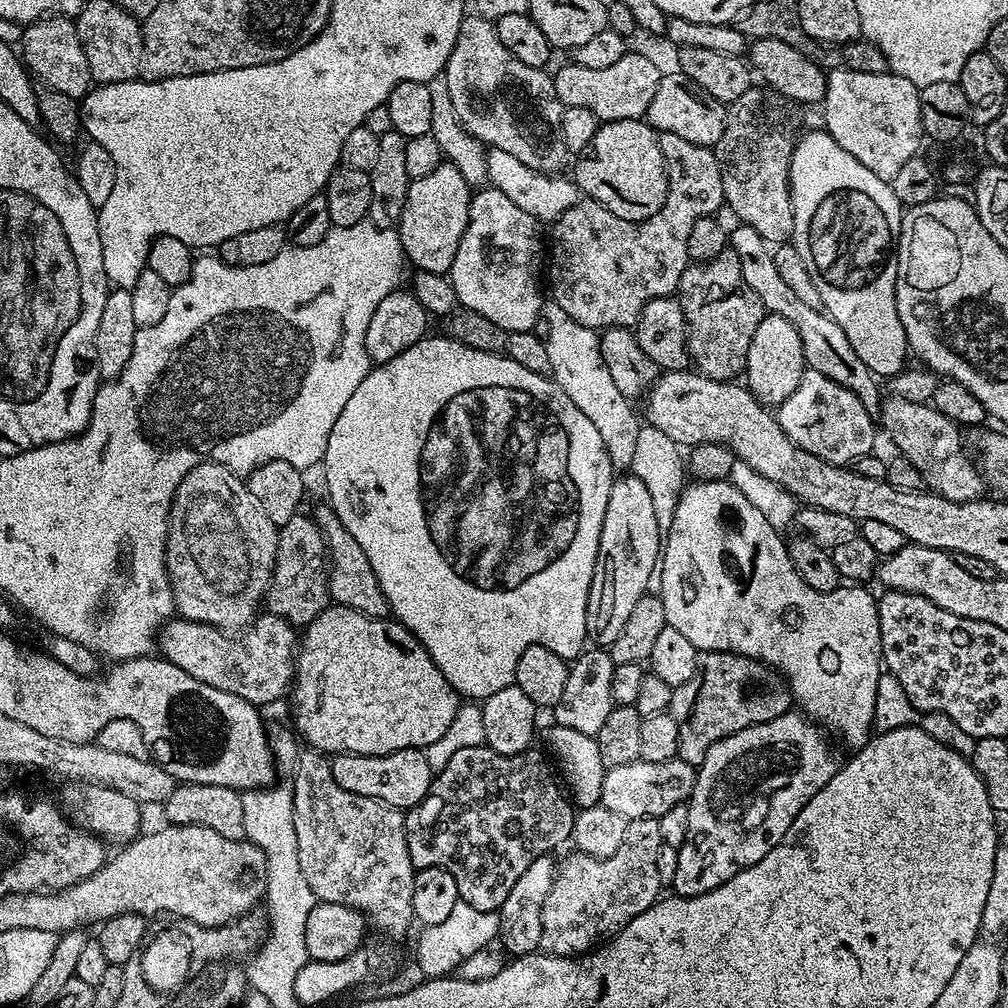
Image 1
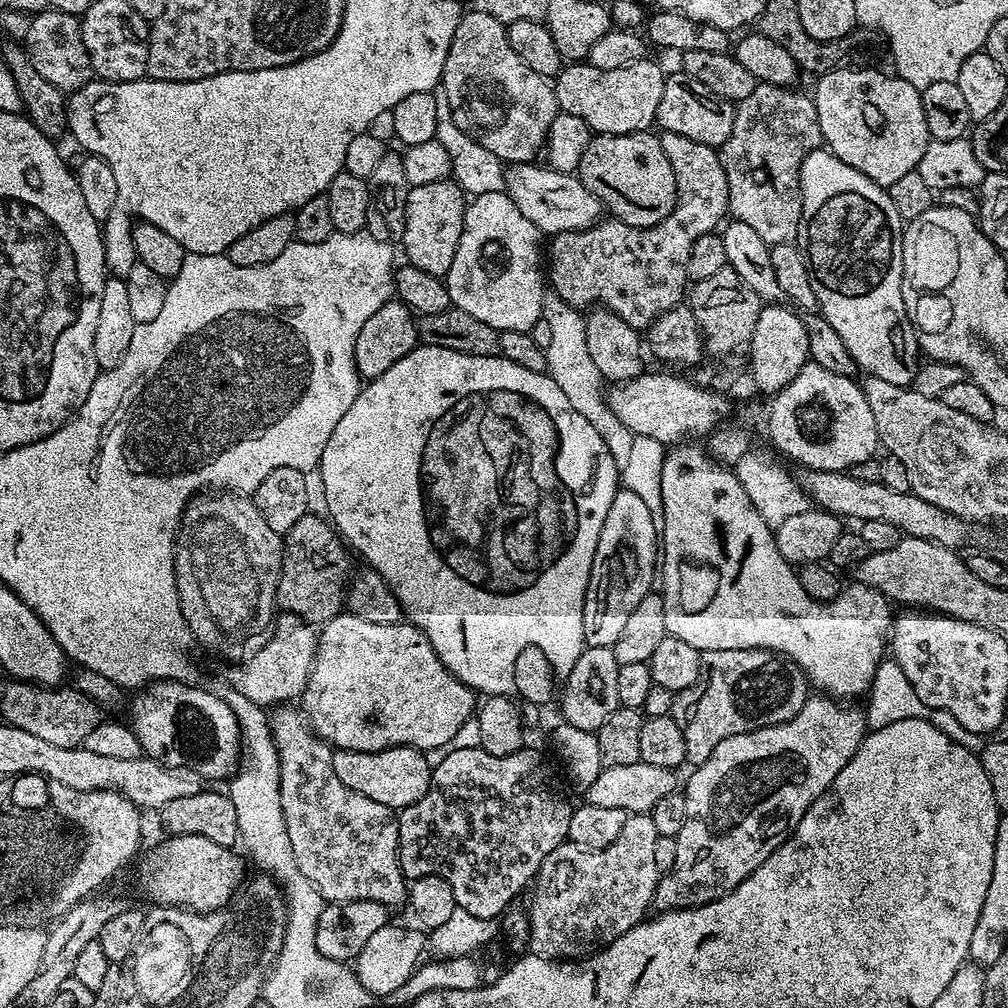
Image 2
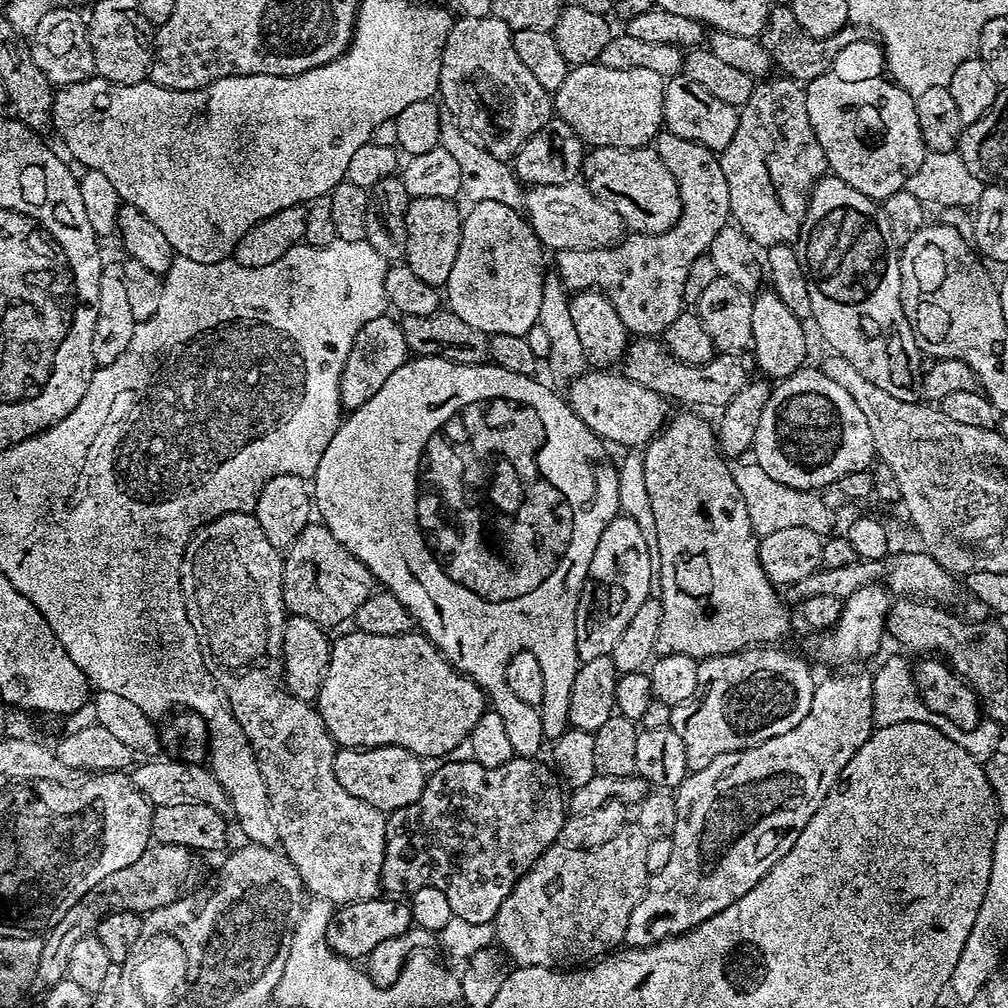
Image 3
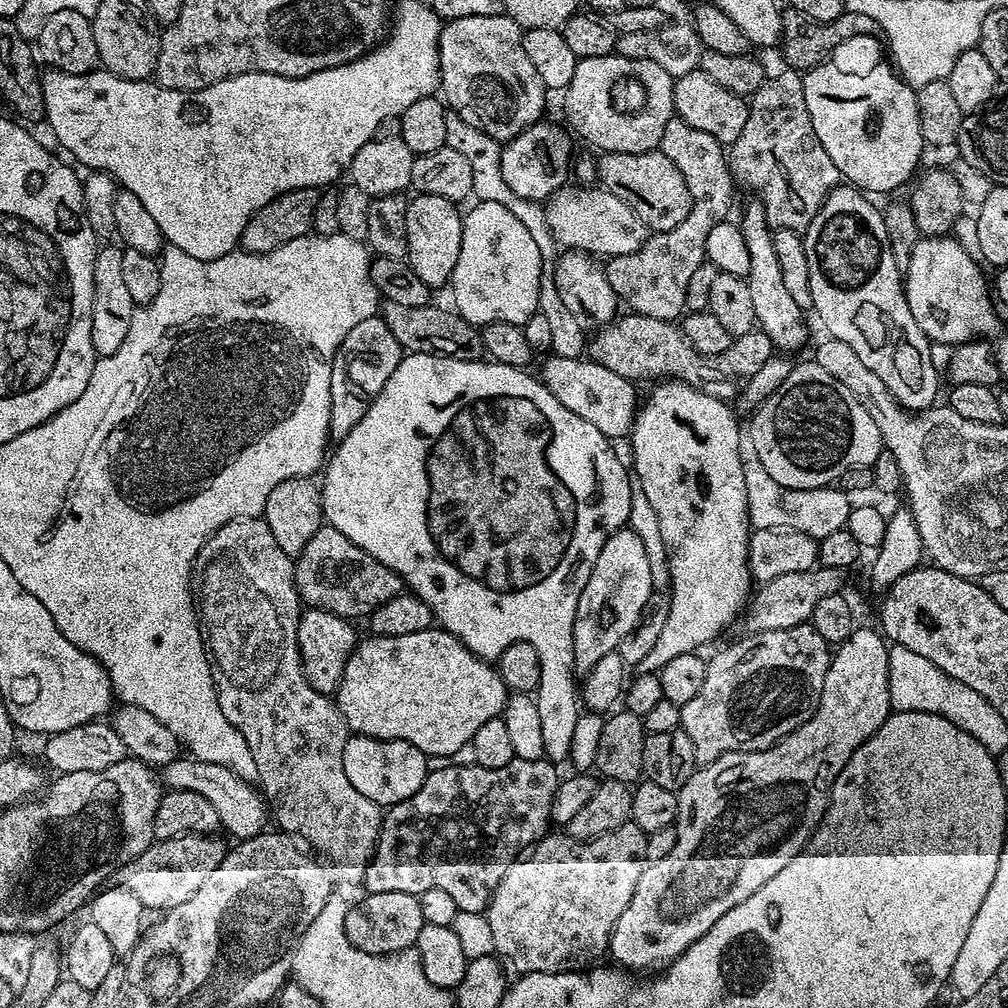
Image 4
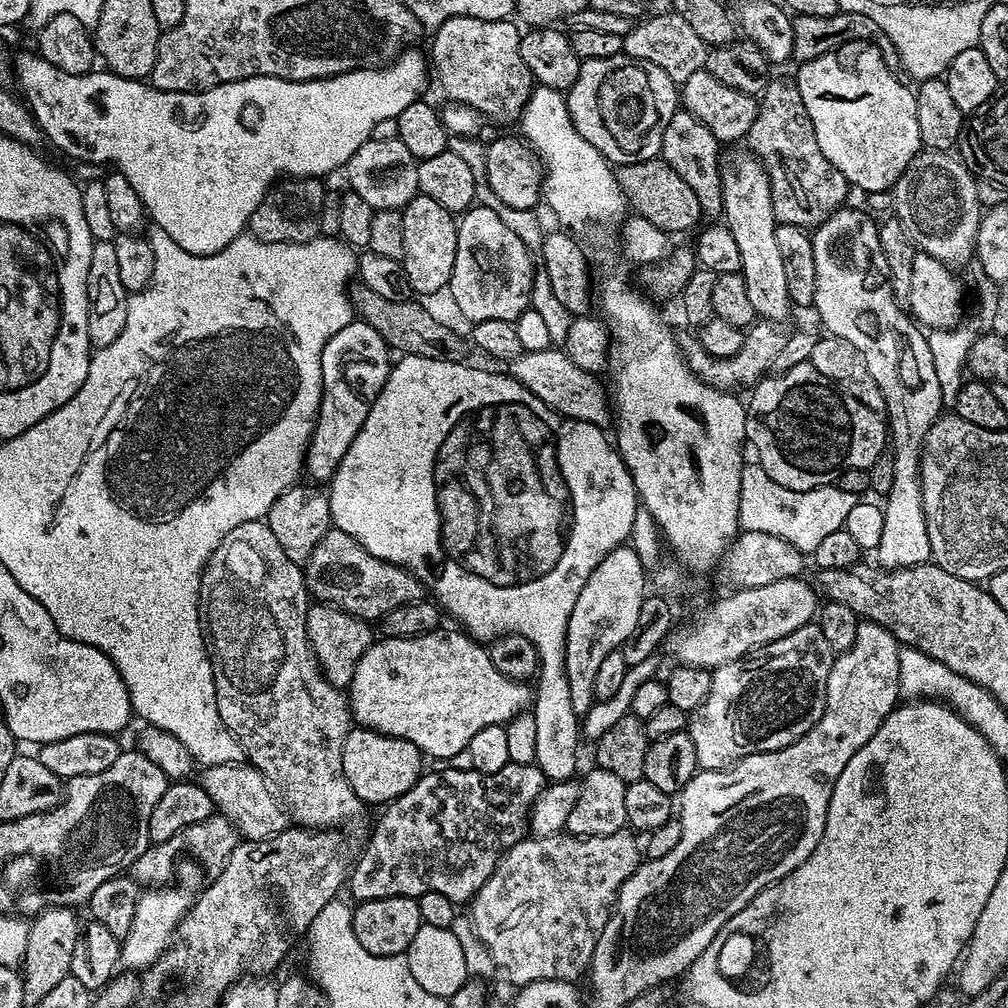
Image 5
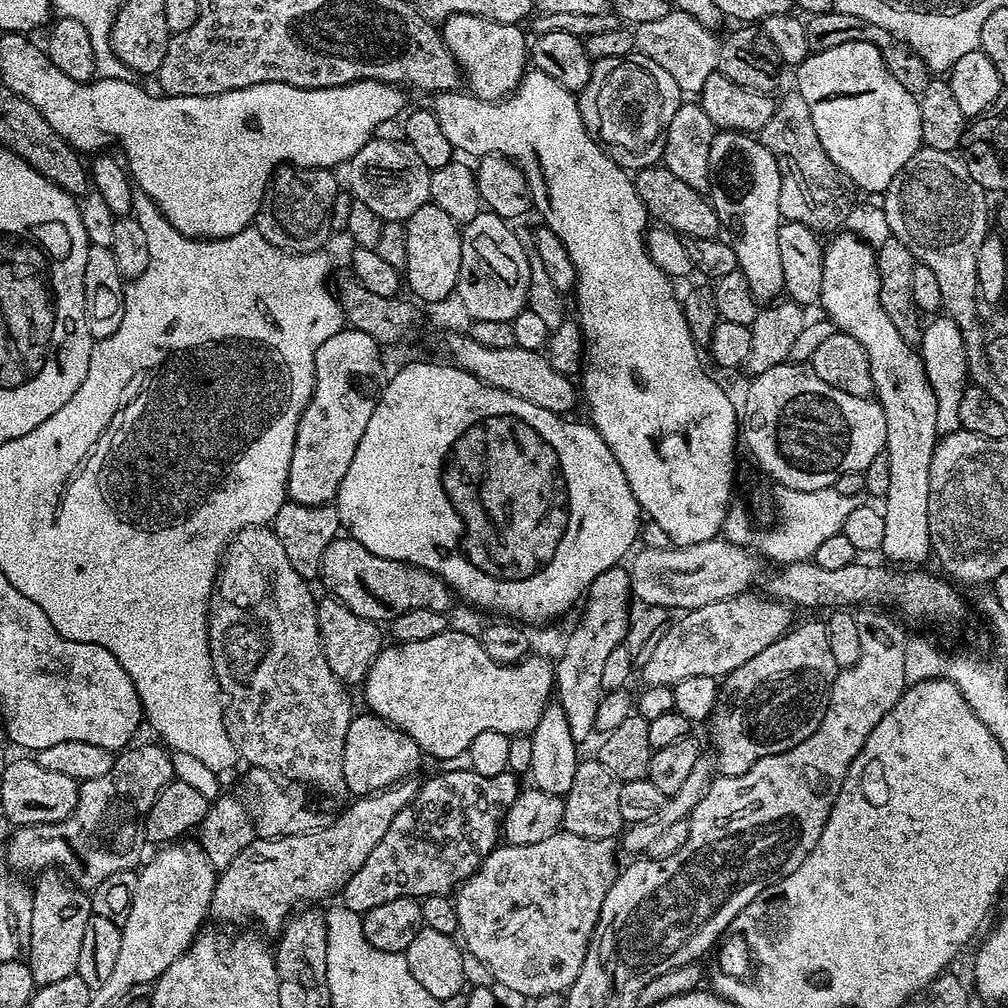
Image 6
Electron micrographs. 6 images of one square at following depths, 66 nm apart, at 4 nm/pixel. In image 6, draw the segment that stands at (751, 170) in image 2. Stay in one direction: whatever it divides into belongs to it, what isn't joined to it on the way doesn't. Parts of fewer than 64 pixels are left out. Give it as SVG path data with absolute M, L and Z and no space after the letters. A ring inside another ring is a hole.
M791 94L777 103L774 116L758 133L759 139L774 154L780 171L778 206L784 220L802 222L818 234L835 233L845 227L848 212L854 205L854 185L838 166L822 150L818 142L818 130L814 130L814 118L810 118L810 106L799 94Z

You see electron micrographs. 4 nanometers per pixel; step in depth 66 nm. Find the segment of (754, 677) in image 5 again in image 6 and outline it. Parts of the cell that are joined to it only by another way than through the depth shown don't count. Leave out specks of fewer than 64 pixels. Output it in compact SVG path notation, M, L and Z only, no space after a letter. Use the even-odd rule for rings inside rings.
M823 619L808 620L805 624L793 627L782 638L778 638L762 654L754 654L750 662L738 666L729 676L723 677L720 684L720 696L716 699L716 708L712 711L712 744L716 747L714 764L721 776L746 774L762 758L770 754L782 754L798 742L810 738L822 722L828 709L828 699L836 681L838 667L830 654L827 626Z

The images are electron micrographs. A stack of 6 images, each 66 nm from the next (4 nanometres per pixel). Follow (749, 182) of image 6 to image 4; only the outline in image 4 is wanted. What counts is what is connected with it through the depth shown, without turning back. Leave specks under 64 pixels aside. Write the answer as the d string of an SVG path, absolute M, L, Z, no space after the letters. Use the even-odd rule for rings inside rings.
M751 202L744 208L744 217L738 220L742 234L746 238L746 248L750 250L750 270L747 274L750 299L754 302L754 314L759 331L770 338L773 349L784 354L792 354L808 340L808 328L804 325L805 309L794 302L782 282L782 270L778 266L778 254L774 254L773 229L768 227L764 208L758 202Z

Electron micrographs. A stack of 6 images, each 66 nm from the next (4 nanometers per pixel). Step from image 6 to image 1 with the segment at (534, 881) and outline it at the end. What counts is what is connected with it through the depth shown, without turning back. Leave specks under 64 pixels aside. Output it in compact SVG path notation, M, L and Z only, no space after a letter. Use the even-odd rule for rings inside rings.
M643 816L628 821L622 846L609 857L592 857L575 850L555 869L550 894L542 906L540 948L550 956L579 956L599 949L617 936L661 895L658 850L665 844L660 821Z

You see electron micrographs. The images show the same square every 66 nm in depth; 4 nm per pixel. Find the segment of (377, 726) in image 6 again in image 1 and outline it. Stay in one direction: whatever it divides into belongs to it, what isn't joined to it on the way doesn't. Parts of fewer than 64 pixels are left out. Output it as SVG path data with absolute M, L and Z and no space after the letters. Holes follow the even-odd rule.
M407 748L391 752L385 756L363 756L362 754L336 754L331 757L334 782L342 786L342 790L350 790L350 794L358 794L366 798L378 798L390 806L401 810L413 808L428 791L434 779L434 773L427 755L419 748Z

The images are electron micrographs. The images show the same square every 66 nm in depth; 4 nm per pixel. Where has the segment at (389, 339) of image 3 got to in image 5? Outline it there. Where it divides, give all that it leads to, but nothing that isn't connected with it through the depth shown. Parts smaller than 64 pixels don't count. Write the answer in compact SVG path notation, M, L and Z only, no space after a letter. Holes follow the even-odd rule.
M359 318L342 326L342 330L326 342L322 350L320 415L316 417L308 452L304 456L304 472L307 475L323 482L331 481L342 458L346 458L346 450L350 450L350 442L358 438L358 430L362 430L362 422L366 422L366 414L370 414L370 406L378 398L390 374L394 360L388 354L390 347L382 336Z

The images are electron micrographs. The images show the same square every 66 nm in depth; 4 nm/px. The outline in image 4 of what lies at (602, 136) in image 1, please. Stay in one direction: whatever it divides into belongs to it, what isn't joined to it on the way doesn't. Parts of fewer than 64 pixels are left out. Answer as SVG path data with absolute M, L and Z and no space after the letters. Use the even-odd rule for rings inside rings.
M605 152L599 158L600 161L595 161L594 172L597 177L600 175L599 183L604 191L622 198L622 202L626 202L626 206L630 206L630 210L634 210L653 233L674 230L674 226L690 214L692 199L686 178L682 178L678 166L674 166L664 152Z

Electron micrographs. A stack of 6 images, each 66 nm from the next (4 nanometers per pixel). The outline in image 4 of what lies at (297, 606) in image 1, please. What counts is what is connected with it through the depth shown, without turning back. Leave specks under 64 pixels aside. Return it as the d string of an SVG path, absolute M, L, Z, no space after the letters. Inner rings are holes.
M321 526L295 557L294 579L301 601L307 607L321 608L345 618L371 617L375 608L401 595L406 588L397 572L382 566L382 562L366 554L366 550L350 542L346 534L331 526Z

